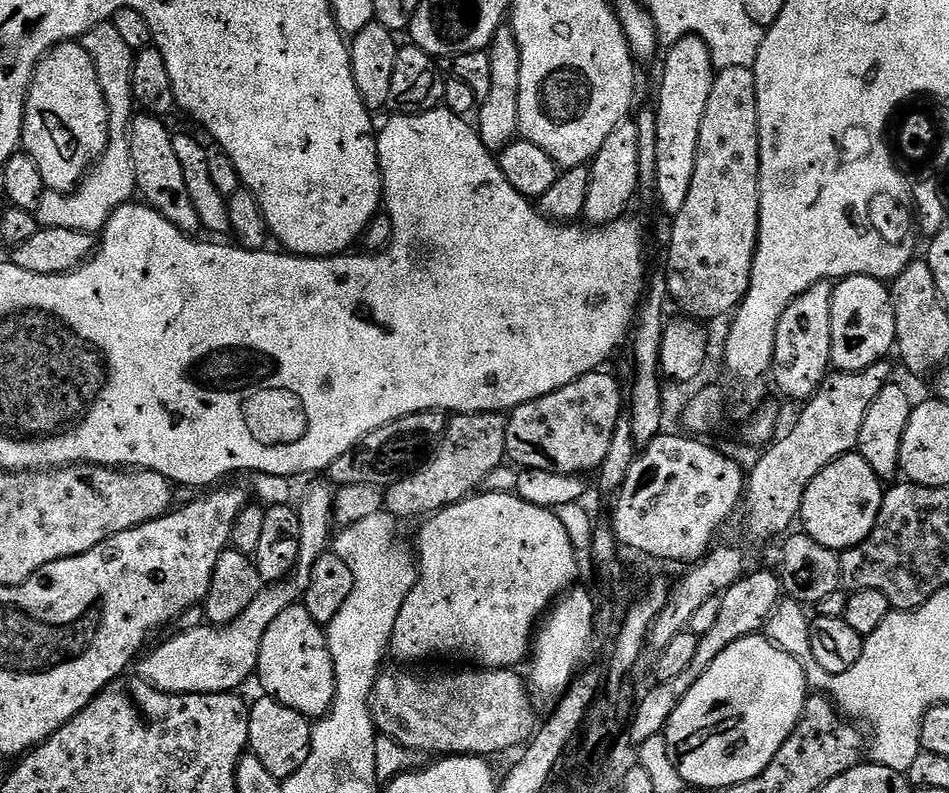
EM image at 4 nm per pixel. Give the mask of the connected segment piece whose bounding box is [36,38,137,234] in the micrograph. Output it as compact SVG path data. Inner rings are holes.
M115 39L91 40L87 41L86 47L92 56L98 74L98 86L102 86L102 94L108 107L108 145L75 192L45 191L42 206L38 206L36 211L36 220L45 228L69 228L96 234L103 229L118 208L129 203L137 195L134 162L130 154L130 142L127 140L134 115L134 60L130 55L130 49Z

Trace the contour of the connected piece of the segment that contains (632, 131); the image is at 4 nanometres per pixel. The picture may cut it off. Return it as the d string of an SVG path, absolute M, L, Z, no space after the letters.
M634 122L619 124L602 142L602 150L590 162L590 190L586 194L583 219L592 226L603 226L625 215L628 203L638 196L640 167L638 166L638 126Z

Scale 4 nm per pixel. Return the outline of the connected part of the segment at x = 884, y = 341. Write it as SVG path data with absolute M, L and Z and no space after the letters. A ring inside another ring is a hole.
M845 276L832 289L832 363L839 371L857 372L885 359L896 347L894 306L889 285L869 276Z

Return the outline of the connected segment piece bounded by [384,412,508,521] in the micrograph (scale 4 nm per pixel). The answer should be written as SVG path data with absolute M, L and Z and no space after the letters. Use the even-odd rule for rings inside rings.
M462 412L453 415L448 421L438 454L431 456L428 463L412 476L387 485L384 494L386 511L404 521L415 516L435 516L444 508L461 504L477 490L483 489L486 477L505 463L508 454L507 429L508 416L503 412Z

